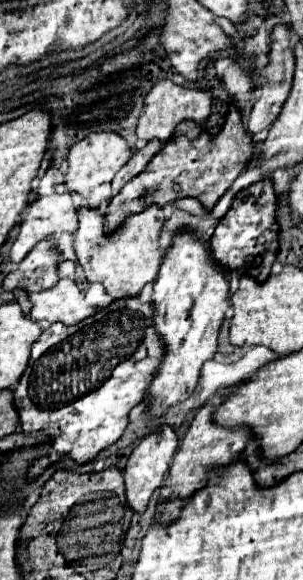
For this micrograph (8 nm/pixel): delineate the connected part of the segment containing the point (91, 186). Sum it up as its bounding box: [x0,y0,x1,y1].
[65,133,131,209]

